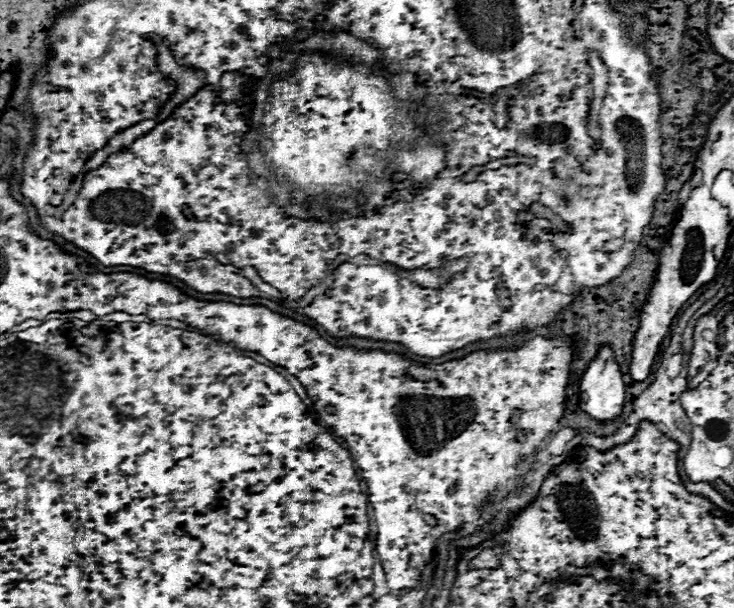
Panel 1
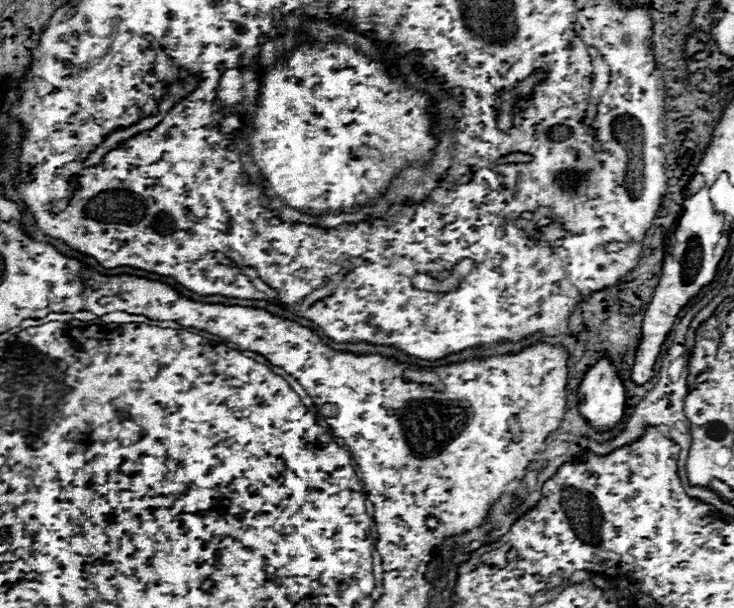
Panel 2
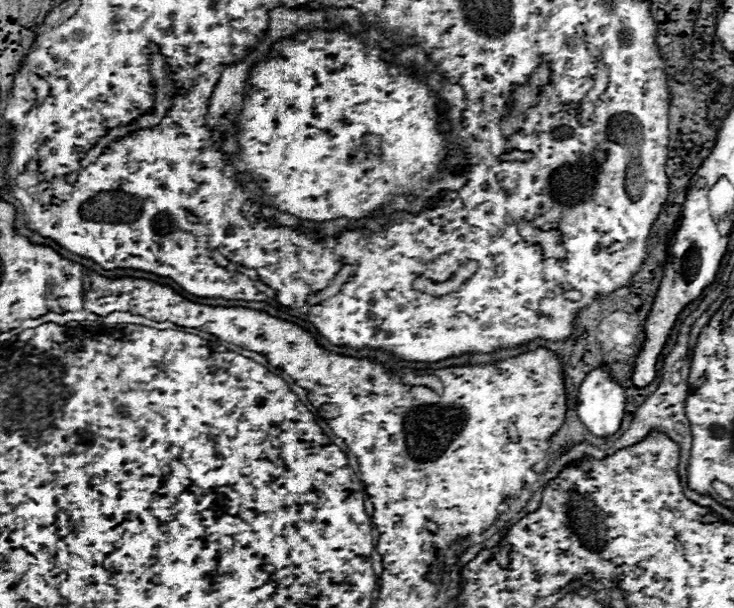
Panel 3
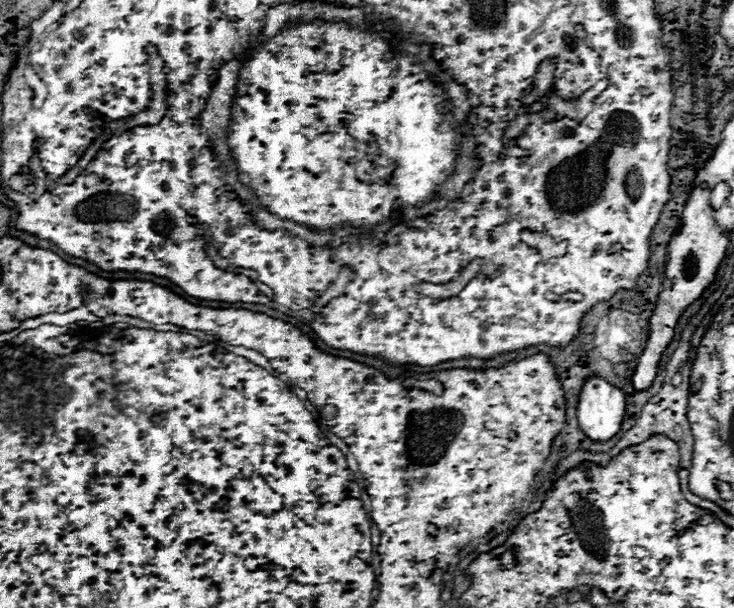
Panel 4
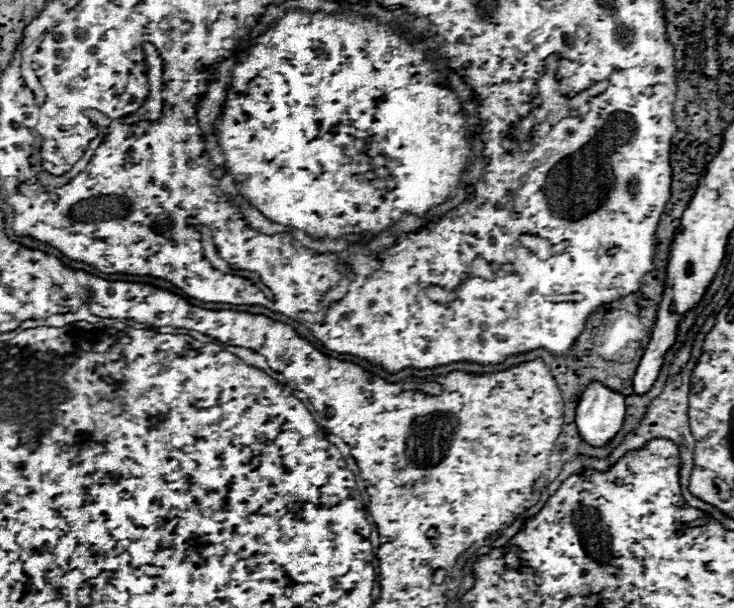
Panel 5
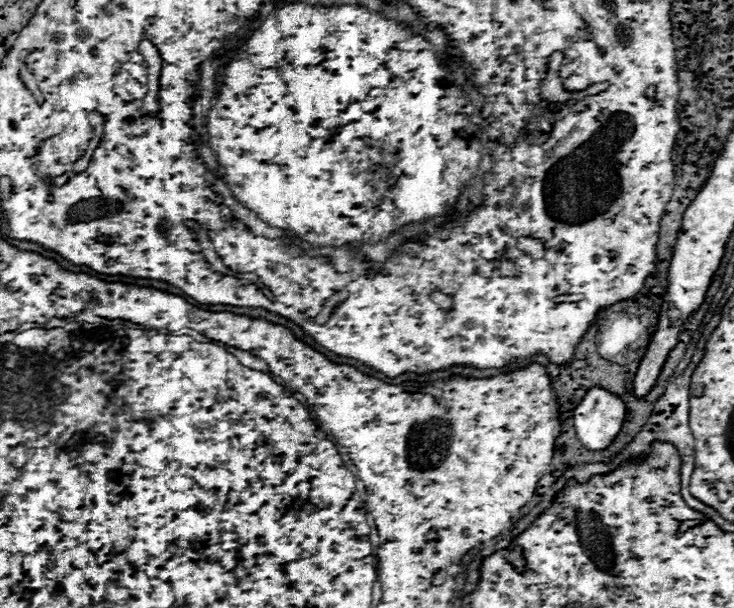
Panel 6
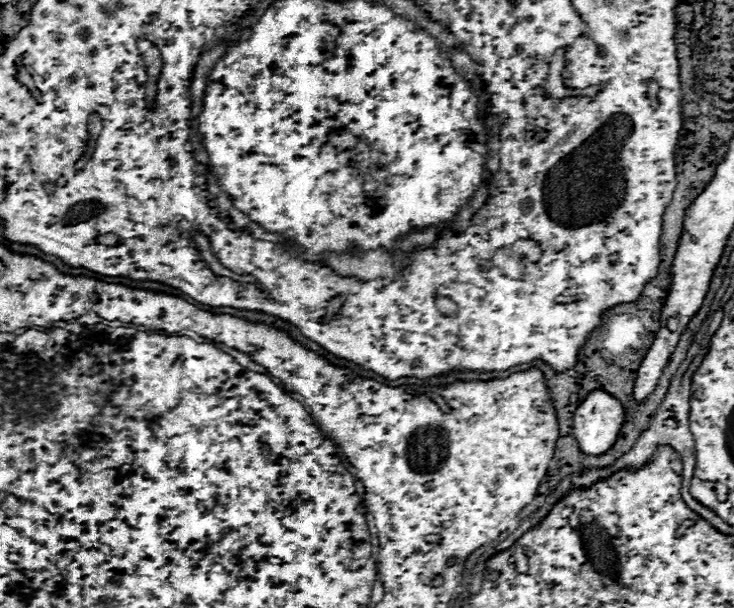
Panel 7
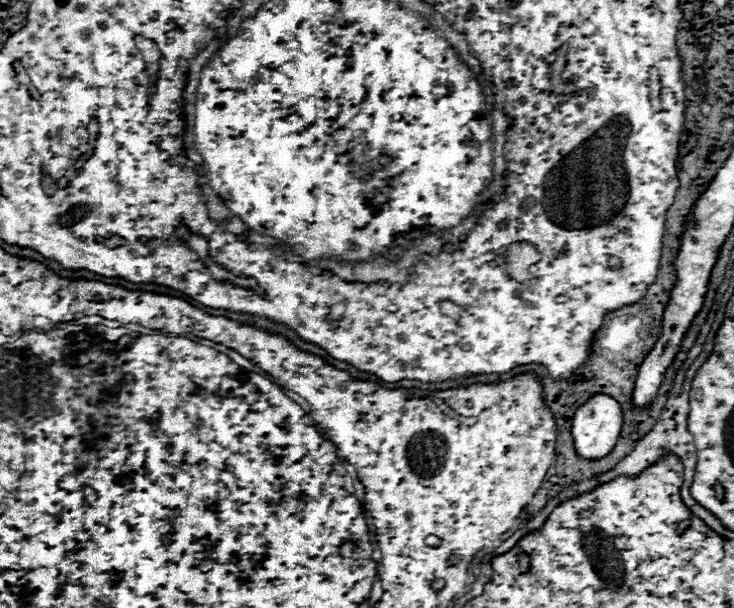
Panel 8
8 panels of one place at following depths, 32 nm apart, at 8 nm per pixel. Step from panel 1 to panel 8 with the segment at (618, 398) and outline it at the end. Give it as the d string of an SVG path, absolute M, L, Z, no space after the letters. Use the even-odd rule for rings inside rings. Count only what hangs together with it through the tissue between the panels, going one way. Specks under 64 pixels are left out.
M592 396L572 420L572 440L578 458L600 460L612 452L622 428L620 404L606 396Z

